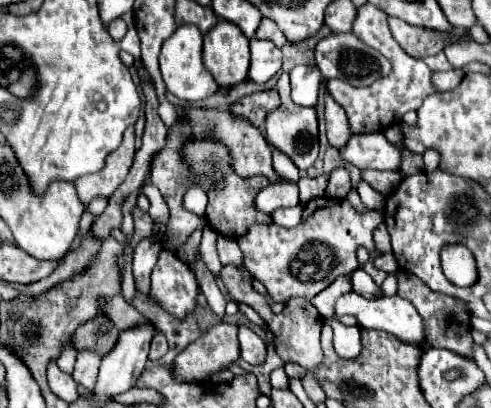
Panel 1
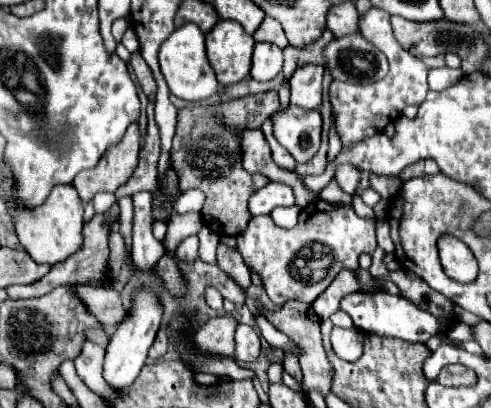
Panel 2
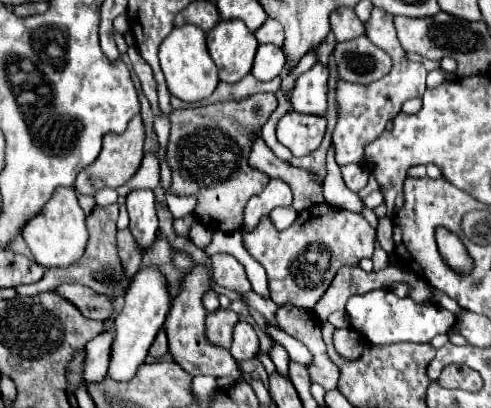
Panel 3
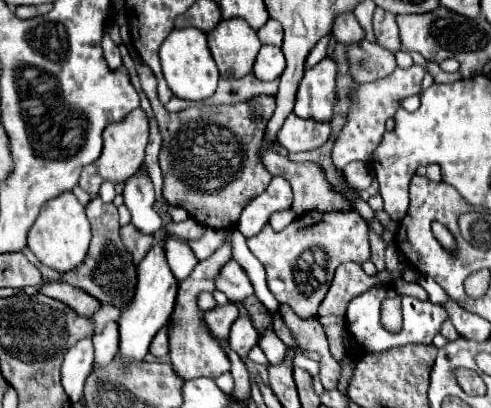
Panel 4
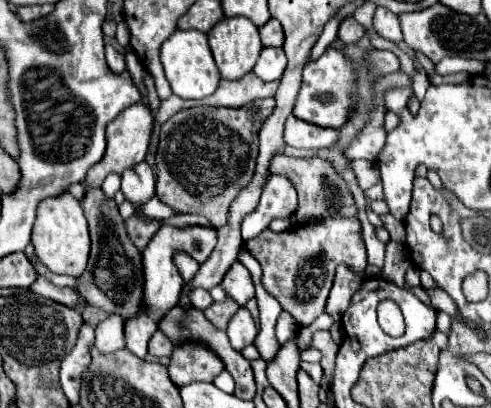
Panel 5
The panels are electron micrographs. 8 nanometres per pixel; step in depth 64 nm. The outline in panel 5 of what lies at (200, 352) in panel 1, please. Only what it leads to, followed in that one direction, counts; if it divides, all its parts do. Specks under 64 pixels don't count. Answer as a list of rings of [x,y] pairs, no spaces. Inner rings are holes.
[[[226,296],[222,302],[212,302],[206,310],[204,310],[204,316],[220,330],[224,330],[228,326],[228,320],[232,318],[232,314],[238,310],[238,302],[232,300],[230,296]]]

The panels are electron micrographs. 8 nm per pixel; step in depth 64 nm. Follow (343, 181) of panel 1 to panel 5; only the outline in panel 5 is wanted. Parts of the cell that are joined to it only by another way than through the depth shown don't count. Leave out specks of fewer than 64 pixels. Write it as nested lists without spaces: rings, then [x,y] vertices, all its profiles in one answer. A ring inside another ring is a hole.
[[[354,160],[352,168],[354,168],[354,172],[356,172],[356,178],[358,178],[362,190],[372,188],[372,186],[380,180],[380,170],[378,170],[376,164],[370,162],[370,160]]]

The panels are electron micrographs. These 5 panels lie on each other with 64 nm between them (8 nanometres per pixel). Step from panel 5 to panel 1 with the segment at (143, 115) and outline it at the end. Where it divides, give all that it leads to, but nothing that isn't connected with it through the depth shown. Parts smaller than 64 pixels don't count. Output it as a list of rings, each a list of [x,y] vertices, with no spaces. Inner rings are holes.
[[[130,126],[124,132],[120,148],[116,148],[106,156],[106,164],[100,172],[86,174],[74,180],[82,204],[88,206],[90,200],[96,196],[112,196],[112,192],[124,182],[134,162],[134,154],[136,154],[136,138],[134,138],[134,126]]]

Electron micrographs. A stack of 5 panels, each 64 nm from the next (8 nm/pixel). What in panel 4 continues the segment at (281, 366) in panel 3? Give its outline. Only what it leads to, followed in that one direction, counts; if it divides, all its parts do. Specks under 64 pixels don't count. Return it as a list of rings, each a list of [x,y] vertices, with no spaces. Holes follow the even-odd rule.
[[[266,328],[266,332],[260,336],[258,346],[262,348],[262,352],[266,354],[266,358],[270,360],[270,364],[280,364],[280,360],[284,360],[284,352],[286,352],[286,344],[276,336],[274,328]]]

